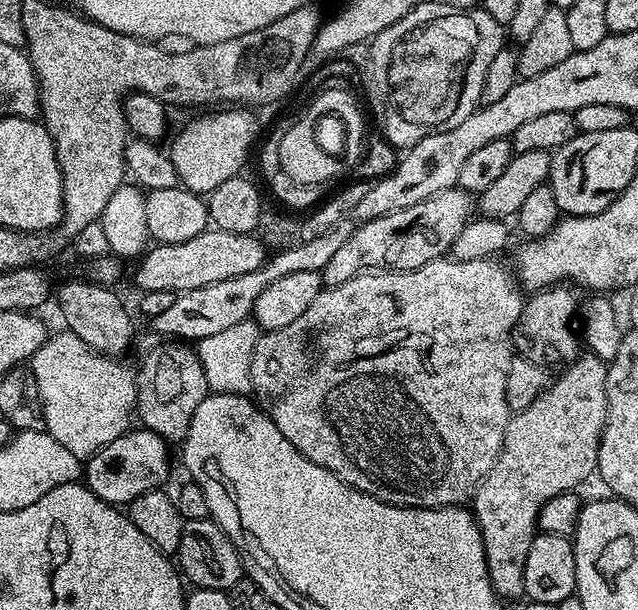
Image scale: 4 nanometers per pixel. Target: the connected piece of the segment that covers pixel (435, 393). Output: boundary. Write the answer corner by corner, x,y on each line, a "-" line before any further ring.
487,257
471,259
470,261
442,259
427,263
418,269
360,273
351,279
347,279
347,283
322,288
320,295
315,299
315,303
311,303
311,307
307,307
307,311
303,311
303,315
299,315
299,319
295,319
295,323
287,323
287,327
279,327
279,331
262,332
261,337
257,340
257,346
251,359
252,396
255,398
256,404
265,410
265,414
275,423
275,427
279,427
279,431
283,431
283,435
287,435
287,439
292,445
307,459
311,459
311,463
319,463
323,467
327,467
327,471
339,475
339,479
343,479
343,483
347,483
375,499
386,501
392,505
413,505
417,509
438,509
448,505
464,506
477,492
478,485
491,471
491,467
495,467
495,459
499,459
499,451
503,447
503,435
507,431
507,423
511,416
507,407
507,367
511,367
511,359
515,356
513,330
517,327
517,320
521,314
521,308
525,305
526,298
523,296
523,290
516,276
510,270
508,273
499,262
500,260

